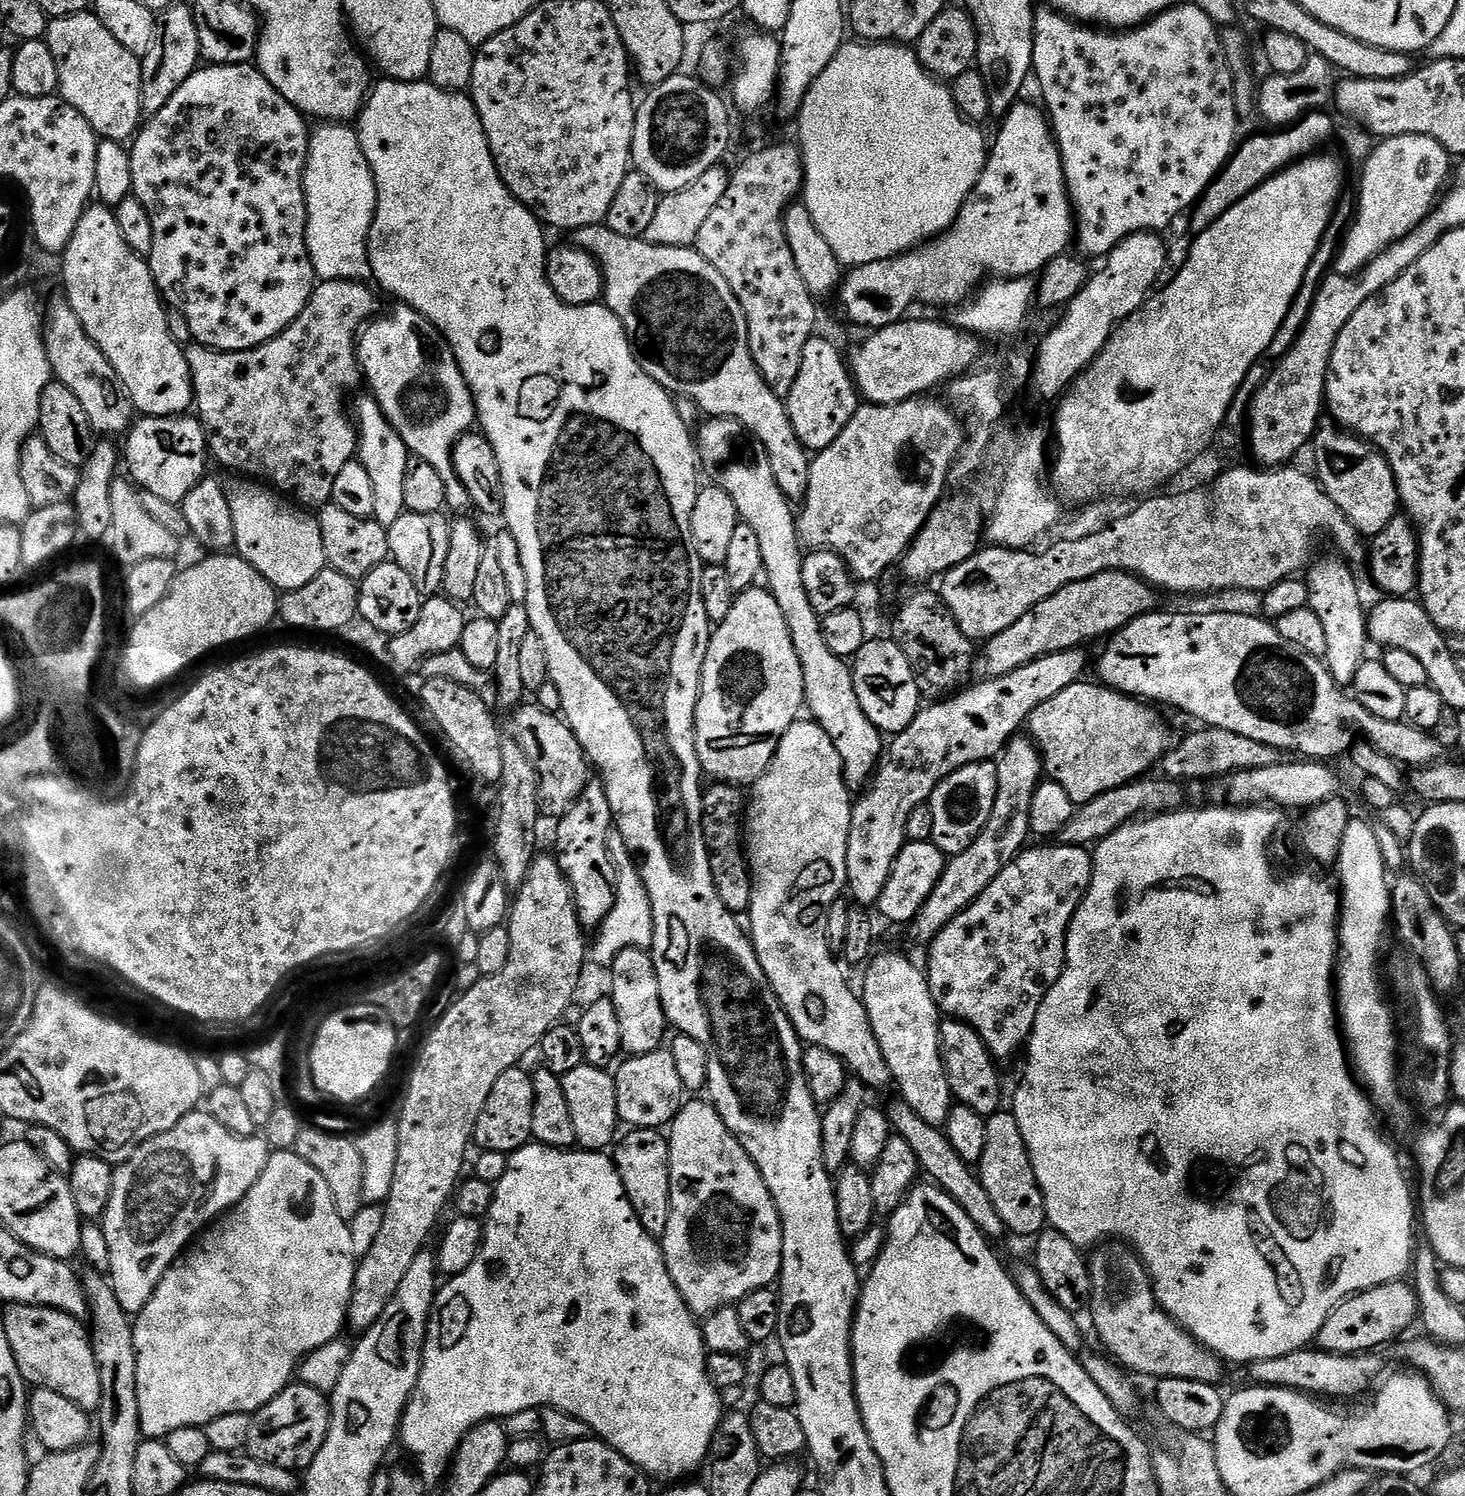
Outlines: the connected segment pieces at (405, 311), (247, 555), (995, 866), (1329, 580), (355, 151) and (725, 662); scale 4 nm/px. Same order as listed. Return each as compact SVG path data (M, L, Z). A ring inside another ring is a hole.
M397 303L393 312L377 315L375 319L364 325L356 341L356 360L360 364L360 371L366 381L367 391L378 402L382 414L394 426L394 430L406 442L409 453L415 459L430 462L434 470L438 470L438 478L444 483L444 493L448 499L447 507L469 507L466 486L458 482L458 474L454 474L452 465L452 447L470 431L473 431L476 419L476 403L468 389L466 378L458 366L458 362L450 347L440 332L422 314L412 308Z
M248 478L228 479L232 480L225 479L223 485L226 502L230 502L230 514L234 518L235 551L246 562L250 562L250 566L254 566L254 570L258 570L258 574L262 574L262 578L266 578L266 582L270 582L272 587L281 593L293 592L298 590L298 586L306 586L306 582L310 582L310 578L314 578L328 563L326 550L322 546L319 519L301 510L283 495L269 490L263 483L253 482Z
M1017 734L1008 741L1003 752L995 761L998 774L998 794L994 794L994 810L990 810L990 818L986 818L986 826L974 838L972 845L962 854L951 857L942 870L942 878L938 878L938 886L930 890L930 898L922 906L922 910L913 918L910 925L912 936L921 946L931 944L932 939L970 902L1006 870L1006 866L1021 852L1025 851L1030 840L1030 802L1034 798L1036 788L1042 782L1044 763L1040 760L1040 752L1027 735Z
M1317 559L1307 569L1308 607L1314 610L1314 614L1318 614L1326 633L1326 654L1322 657L1324 665L1334 682L1341 689L1348 690L1358 674L1358 666L1362 666L1369 655L1368 618L1366 604L1364 608L1364 600L1360 597L1360 584L1351 572L1353 569L1343 559L1335 559Z
M324 122L311 129L308 161L304 167L304 197L308 221L306 246L320 280L367 281L372 275L368 261L368 235L376 217L376 183L360 149L355 127L344 122Z
M753 586L737 595L730 614L720 624L715 625L711 633L706 658L700 675L700 697L696 703L696 753L700 763L700 771L709 781L718 784L735 784L737 786L751 786L770 765L774 754L778 750L780 740L790 730L790 726L801 719L804 702L804 683L802 682L802 664L798 662L798 654L794 654L794 642L790 638L790 630L786 626L786 618L782 610L778 610L778 602L774 602L772 593L764 586Z

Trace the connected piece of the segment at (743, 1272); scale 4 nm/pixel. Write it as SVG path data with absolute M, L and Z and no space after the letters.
M689 1099L666 1132L670 1154L670 1222L666 1222L662 1237L666 1270L697 1318L735 1306L754 1290L772 1288L779 1281L782 1266L780 1215L764 1175L711 1103L701 1100Z

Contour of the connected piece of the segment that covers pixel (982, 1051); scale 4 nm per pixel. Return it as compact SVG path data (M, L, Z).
M951 1018L941 1023L940 1057L952 1095L959 1103L970 1106L970 1110L985 1118L1001 1111L1000 1072L996 1069L997 1061L990 1054L986 1042L982 1042L982 1038L969 1024Z

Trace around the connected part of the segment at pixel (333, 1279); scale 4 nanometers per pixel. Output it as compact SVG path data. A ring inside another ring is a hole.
M295 1150L272 1152L258 1182L250 1186L250 1190L236 1205L205 1228L195 1243L168 1267L150 1302L146 1302L140 1315L135 1317L134 1346L138 1358L138 1414L141 1437L164 1440L174 1434L174 1430L203 1428L205 1424L214 1422L214 1418L222 1418L222 1414L254 1414L262 1406L269 1404L283 1388L293 1383L296 1366L304 1357L318 1350L318 1346L326 1346L326 1342L337 1339L343 1333L340 1331L345 1331L357 1263L358 1257L354 1254L354 1242L350 1238L348 1221L338 1218L330 1186L326 1186L322 1174L318 1174L318 1170L314 1170L314 1166L310 1166L310 1162L306 1162Z

